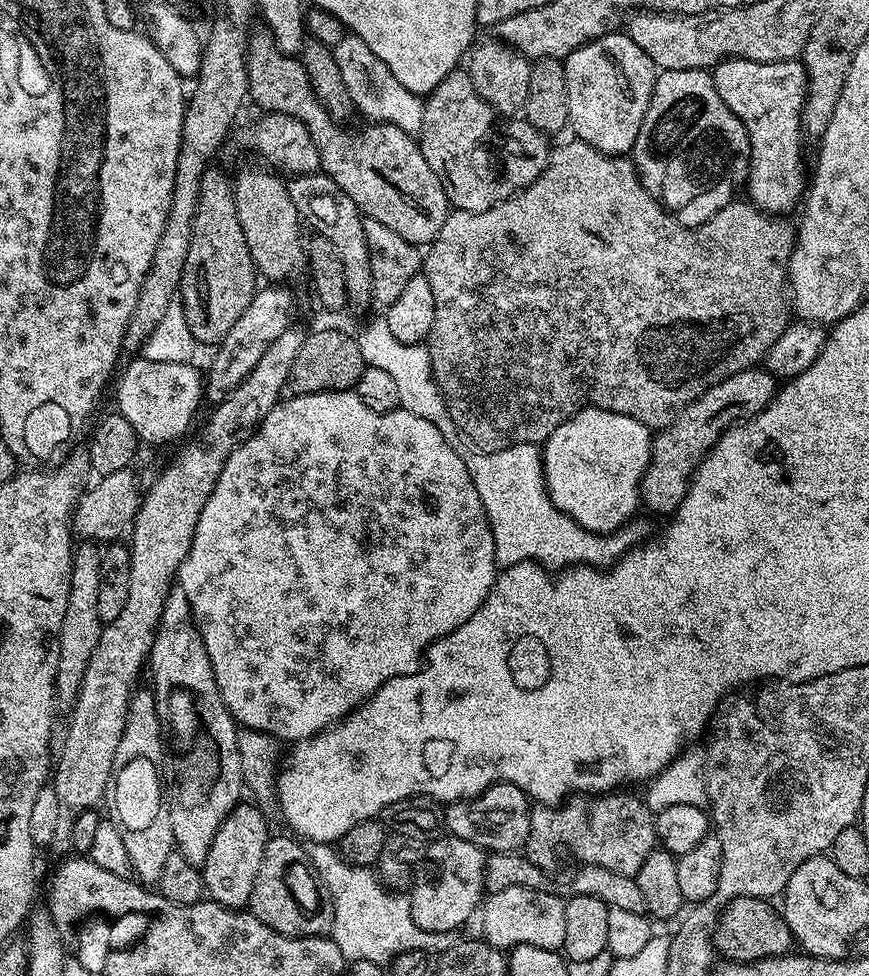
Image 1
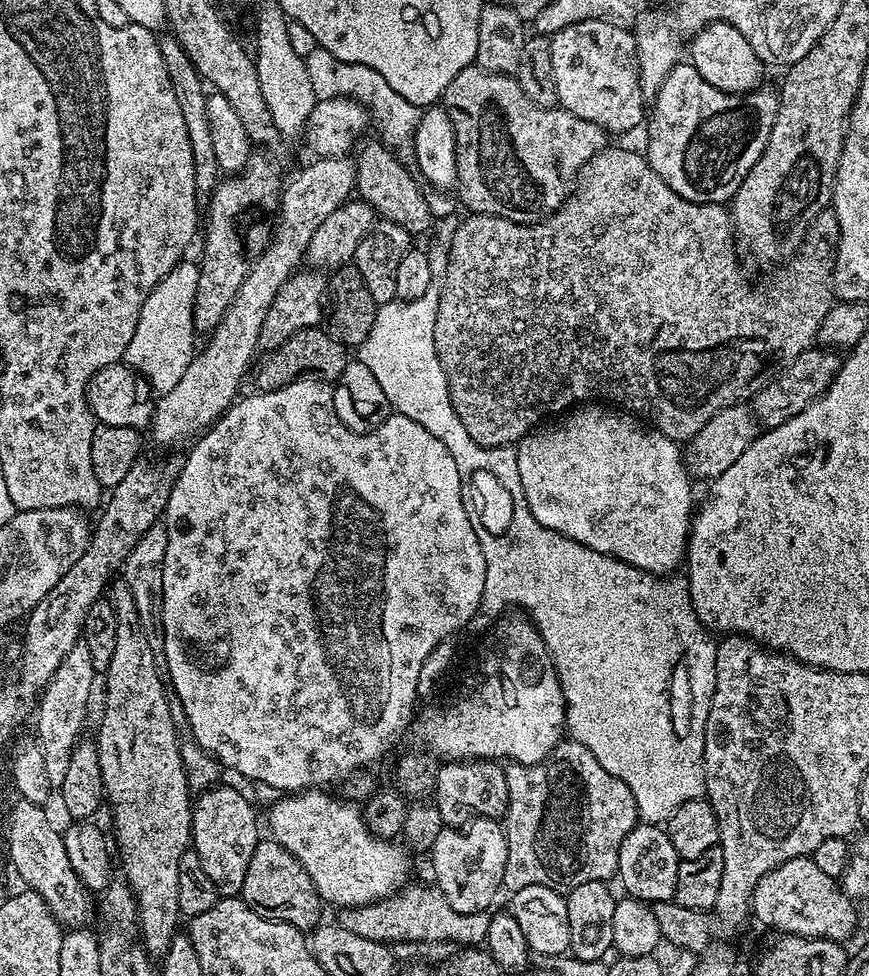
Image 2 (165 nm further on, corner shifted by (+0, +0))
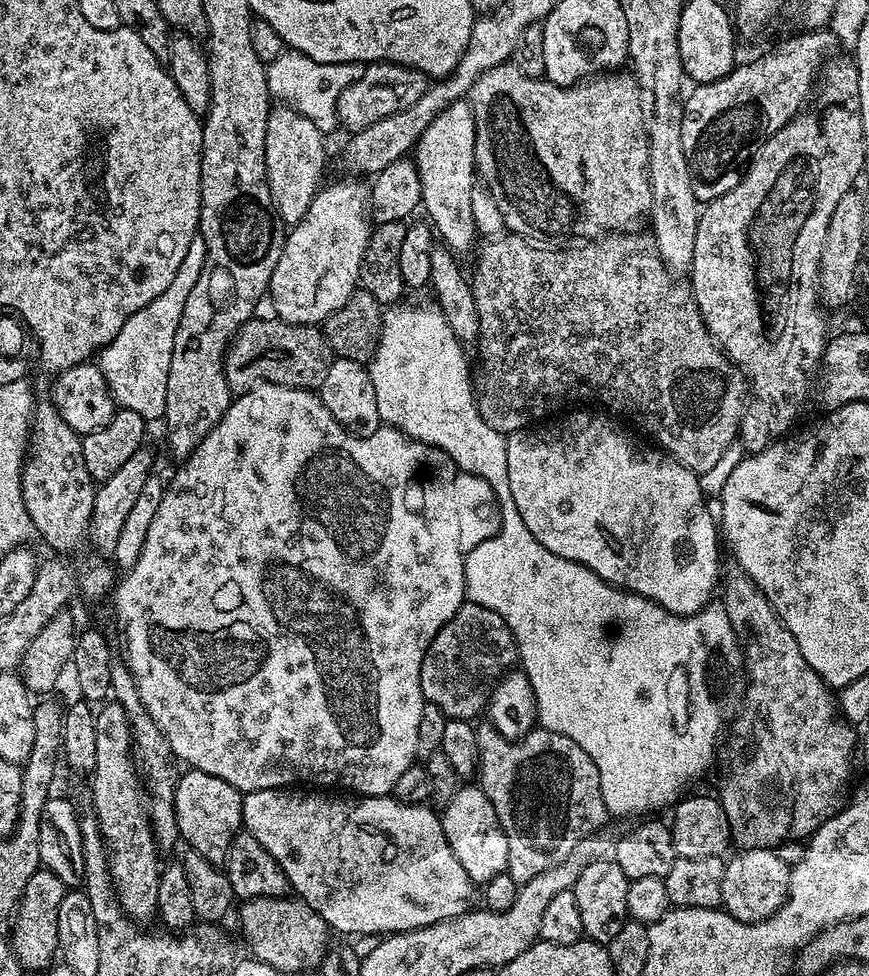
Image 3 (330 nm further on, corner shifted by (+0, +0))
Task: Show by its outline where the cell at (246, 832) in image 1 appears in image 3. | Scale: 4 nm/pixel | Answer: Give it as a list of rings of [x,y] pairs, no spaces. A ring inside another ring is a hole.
[[[197,768],[185,771],[176,781],[175,806],[178,818],[180,840],[188,843],[193,852],[202,854],[210,863],[220,866],[227,861],[236,833],[241,831],[244,823],[242,793],[230,782],[222,782],[222,778],[214,778],[214,774],[206,774]]]

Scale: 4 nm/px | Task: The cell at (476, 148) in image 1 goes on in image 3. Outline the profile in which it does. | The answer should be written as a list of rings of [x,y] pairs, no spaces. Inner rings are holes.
[[[514,62],[499,64],[486,70],[478,82],[467,94],[467,102],[474,110],[474,126],[476,127],[476,170],[483,187],[498,202],[498,211],[504,219],[505,229],[509,233],[525,237],[533,242],[539,236],[568,236],[573,232],[580,238],[596,238],[613,229],[628,230],[639,216],[647,217],[652,208],[651,182],[648,177],[648,130],[646,127],[646,104],[640,101],[642,88],[633,73],[628,70],[616,70],[611,74],[600,74],[581,83],[563,88],[546,78],[527,76]]]

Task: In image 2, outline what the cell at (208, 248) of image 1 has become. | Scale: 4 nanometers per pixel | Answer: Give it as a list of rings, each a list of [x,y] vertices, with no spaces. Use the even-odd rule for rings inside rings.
[[[171,34],[159,37],[162,66],[166,66],[166,74],[170,78],[170,86],[174,90],[174,98],[178,98],[178,107],[182,113],[182,122],[186,122],[186,130],[190,138],[190,154],[194,154],[194,182],[196,195],[200,198],[211,197],[212,191],[222,179],[218,166],[218,158],[214,158],[214,145],[210,139],[210,120],[206,118],[206,102],[209,93],[204,92],[206,81],[198,74],[194,62],[190,62],[190,54],[186,54],[184,47]]]

